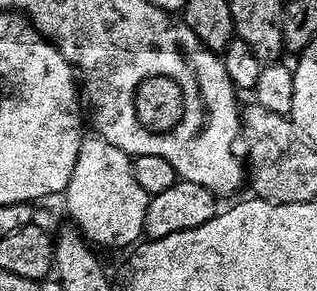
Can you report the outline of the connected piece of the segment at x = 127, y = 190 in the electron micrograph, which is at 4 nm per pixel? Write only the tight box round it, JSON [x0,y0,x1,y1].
[62,136,149,247]

